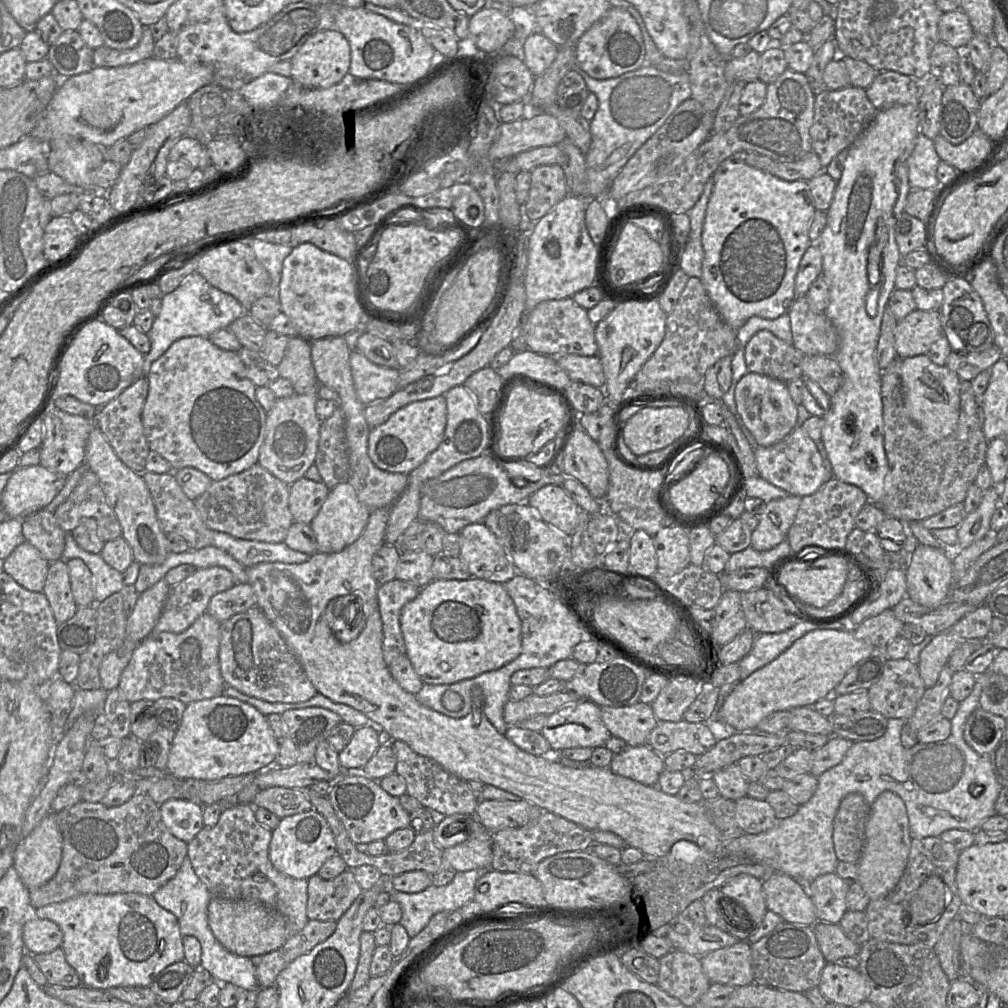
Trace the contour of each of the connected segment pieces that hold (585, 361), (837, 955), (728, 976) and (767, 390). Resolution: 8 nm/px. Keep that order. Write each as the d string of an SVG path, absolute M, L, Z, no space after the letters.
M567 354L554 357L571 381L579 381L597 388L604 388L606 378L598 356Z
M817 921L813 928L819 949L827 963L858 956L861 946L849 939L839 924Z
M747 941L712 951L700 961L711 983L742 987L754 982L751 945Z
M749 371L736 385L735 402L745 426L759 446L767 447L781 441L797 426L797 405L784 381Z

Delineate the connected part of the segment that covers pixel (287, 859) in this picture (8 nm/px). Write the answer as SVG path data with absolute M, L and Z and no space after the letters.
M311 809L280 819L272 830L269 844L269 859L281 873L296 879L309 879L318 874L322 865L336 854L336 844L325 818Z

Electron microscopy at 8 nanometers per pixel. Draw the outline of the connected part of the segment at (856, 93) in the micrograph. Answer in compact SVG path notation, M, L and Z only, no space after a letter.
M850 85L839 90L824 90L816 95L810 136L812 151L819 156L824 169L842 150L850 148L869 126L877 112L868 99L865 89L860 87Z

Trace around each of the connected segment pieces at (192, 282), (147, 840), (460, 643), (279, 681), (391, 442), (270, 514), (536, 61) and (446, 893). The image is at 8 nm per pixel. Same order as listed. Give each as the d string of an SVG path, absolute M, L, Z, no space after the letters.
M198 272L188 275L182 283L162 299L160 313L154 318L147 333L151 343L150 351L144 355L143 376L147 377L152 363L157 360L171 344L181 338L191 336L208 337L219 329L226 329L245 312L241 303L232 295L210 285Z
M135 794L124 804L107 807L100 802L80 801L55 813L62 836L61 862L56 874L44 885L29 890L32 910L83 894L139 893L152 896L179 870L188 846L174 837L162 821L160 807L149 796Z
M477 577L433 580L400 614L406 656L423 684L453 684L496 670L521 652L521 621L502 583Z
M253 606L220 623L219 665L227 686L270 703L297 703L318 692L263 611Z
M444 395L412 402L393 413L383 424L370 429L368 455L380 470L408 475L440 445L446 423Z
M256 463L243 472L212 481L194 504L211 530L246 540L279 543L285 540L294 522L289 510L289 490L289 485Z
M540 32L531 34L523 47L523 62L536 77L544 73L554 62L559 47Z
M479 868L456 872L453 880L445 886L430 885L418 893L405 893L390 889L390 899L396 901L402 909L400 924L410 938L415 937L428 924L432 916L441 911L459 910L465 904L474 901L474 888L477 880L492 868Z

